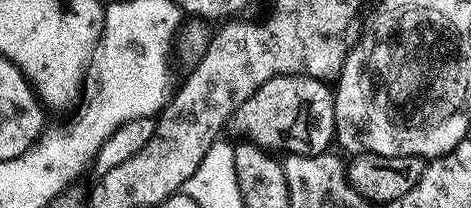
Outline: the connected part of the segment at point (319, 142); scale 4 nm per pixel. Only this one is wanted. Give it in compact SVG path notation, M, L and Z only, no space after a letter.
M280 74L277 78L266 80L236 110L230 119L231 129L240 133L241 139L263 146L269 152L290 154L322 154L333 145L336 137L336 100L334 90L327 81L308 78L304 74Z

